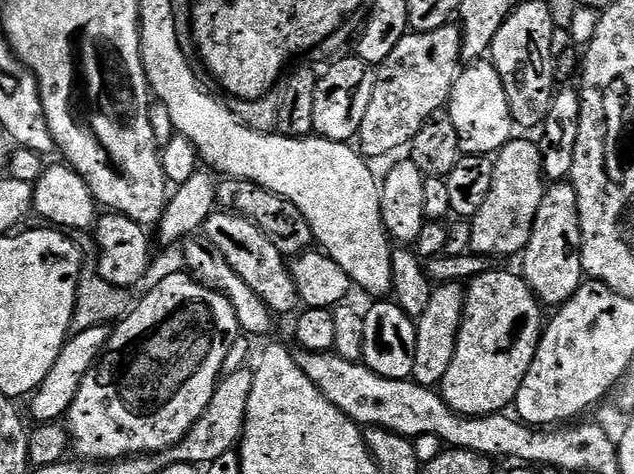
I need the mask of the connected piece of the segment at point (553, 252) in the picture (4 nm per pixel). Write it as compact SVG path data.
M552 182L545 187L542 206L538 206L538 218L534 218L534 230L524 248L522 259L524 280L532 287L532 293L540 299L541 305L564 304L585 283L580 253L578 194L572 183Z

